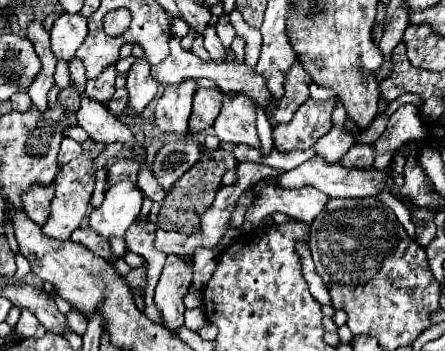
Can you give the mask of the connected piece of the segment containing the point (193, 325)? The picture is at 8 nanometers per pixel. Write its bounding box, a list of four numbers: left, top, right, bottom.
[184,308,207,331]

